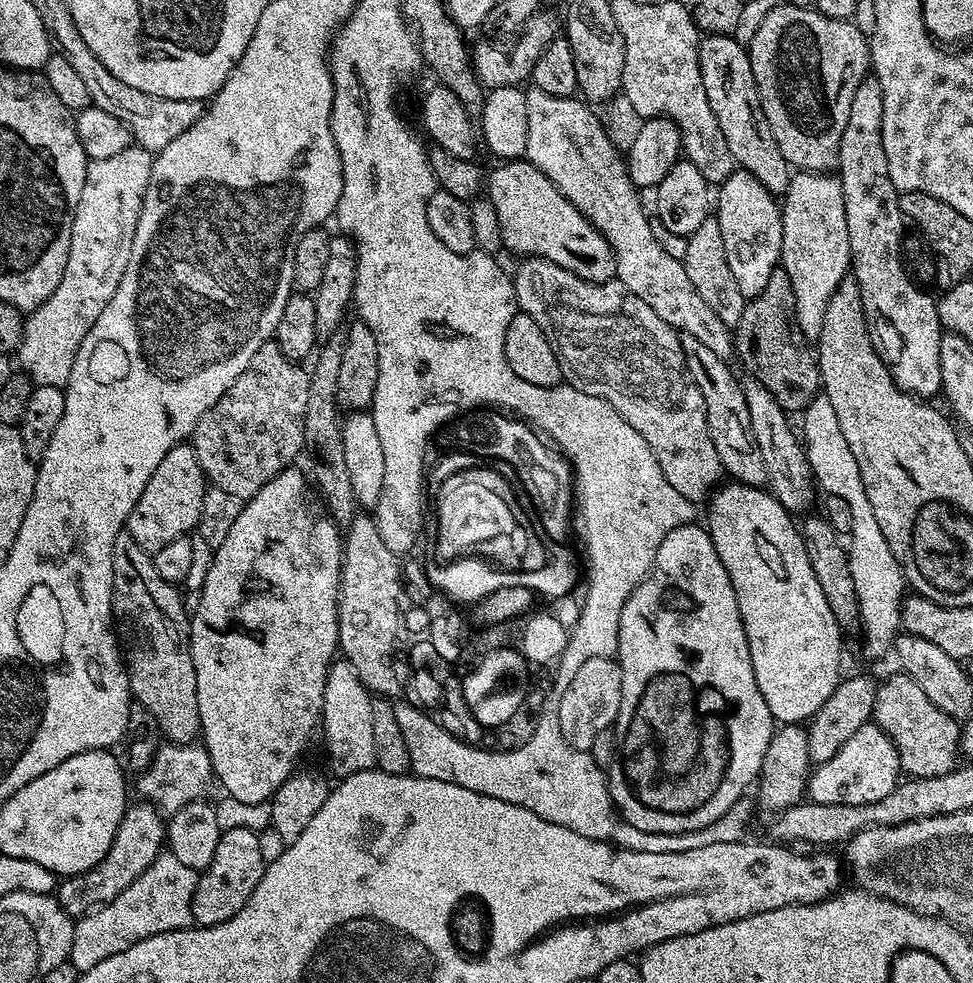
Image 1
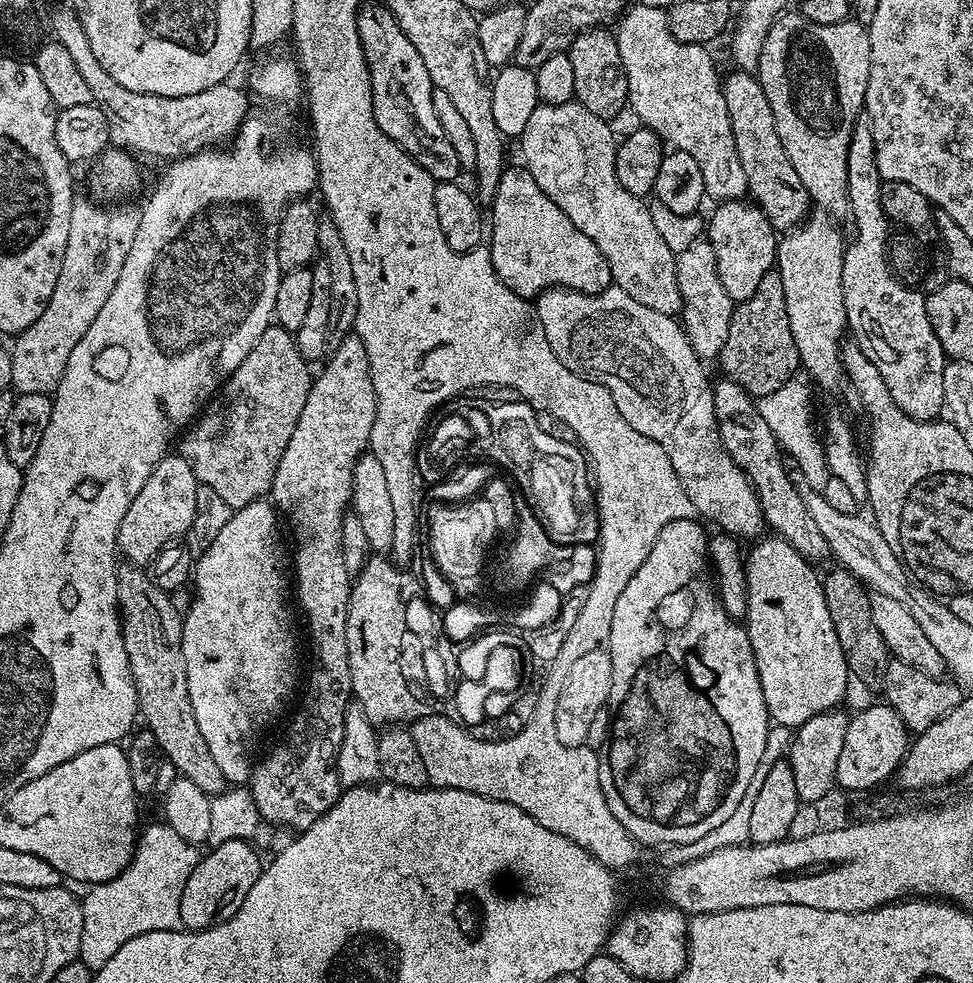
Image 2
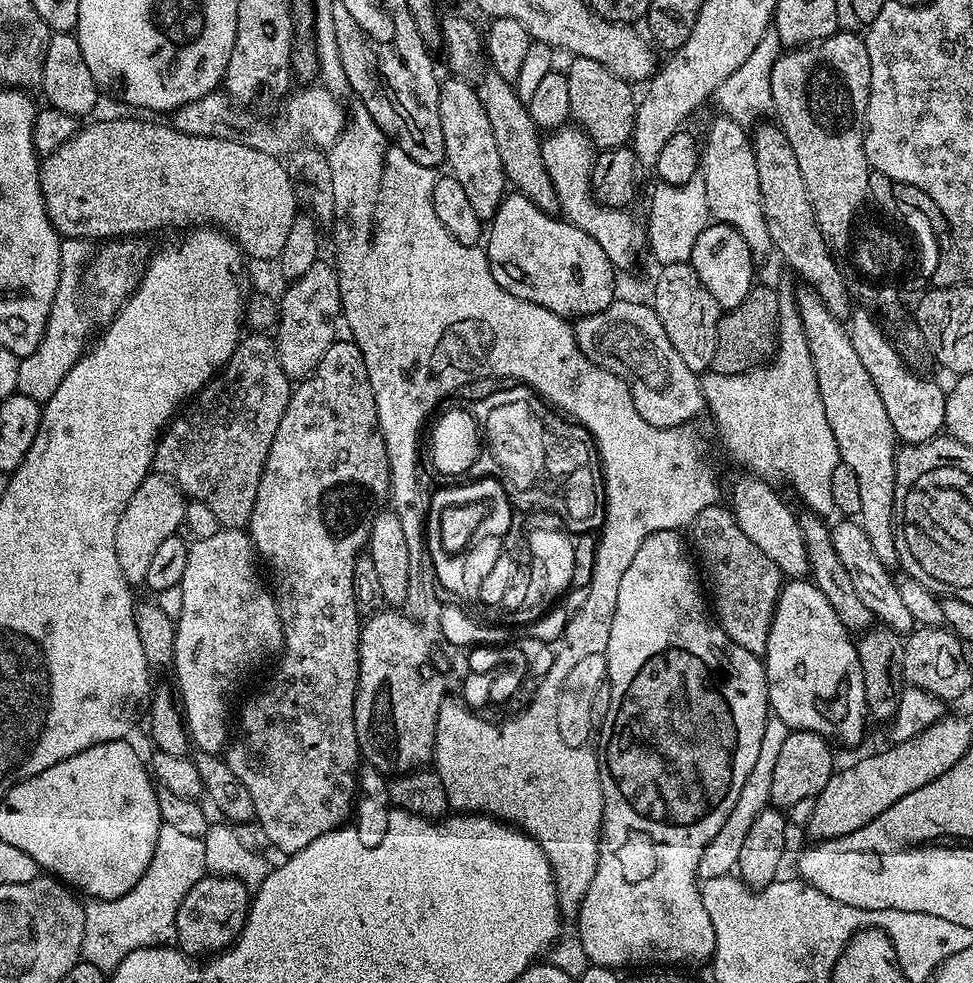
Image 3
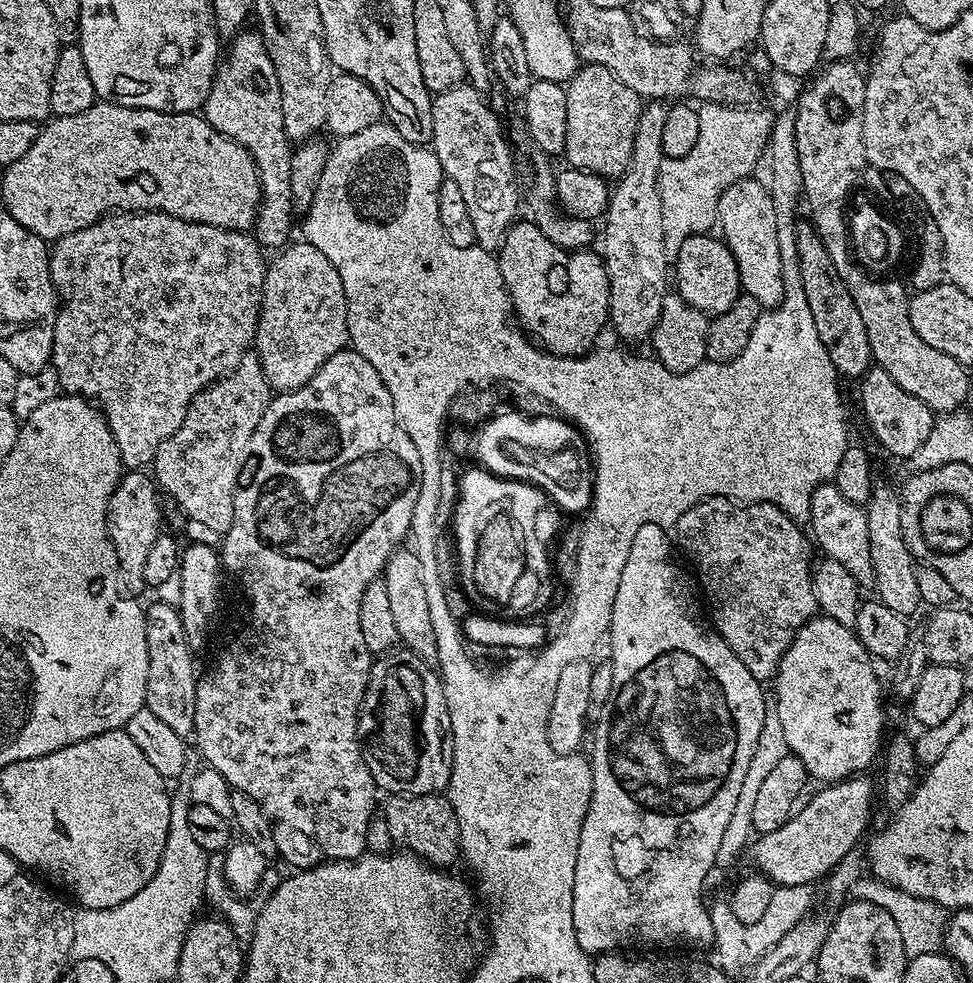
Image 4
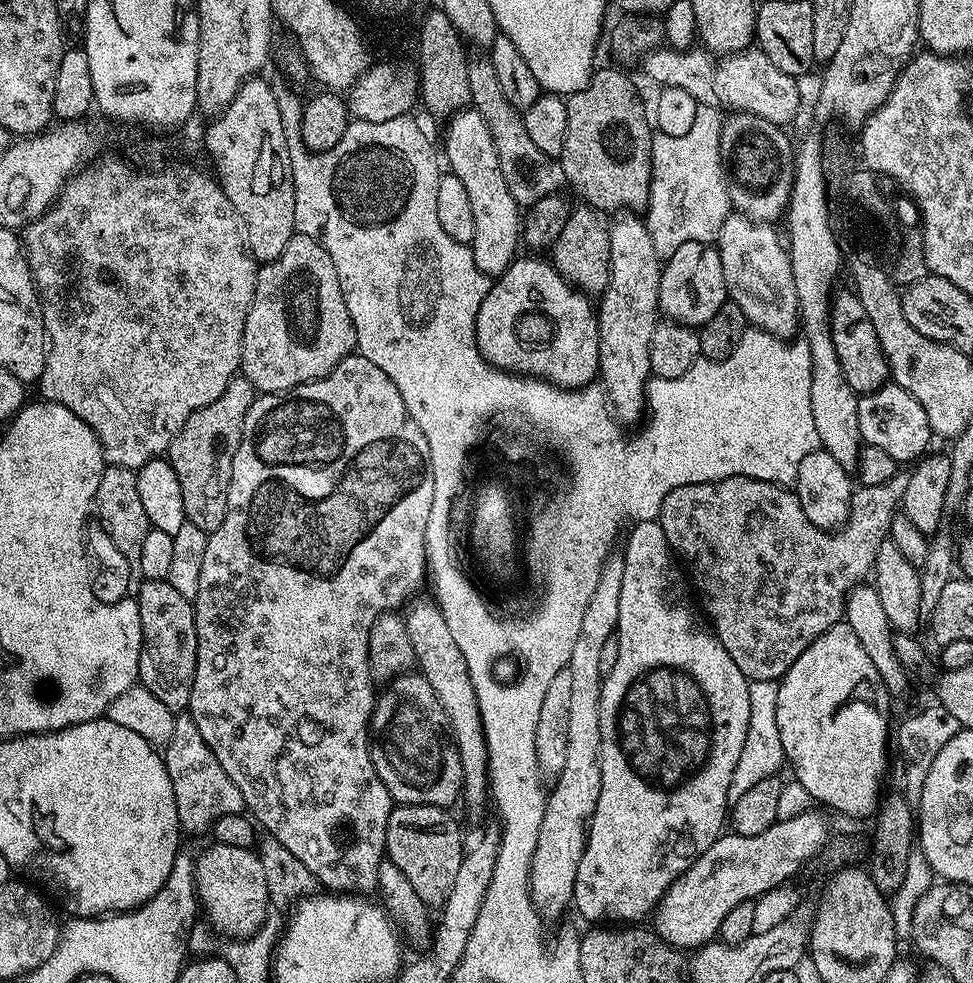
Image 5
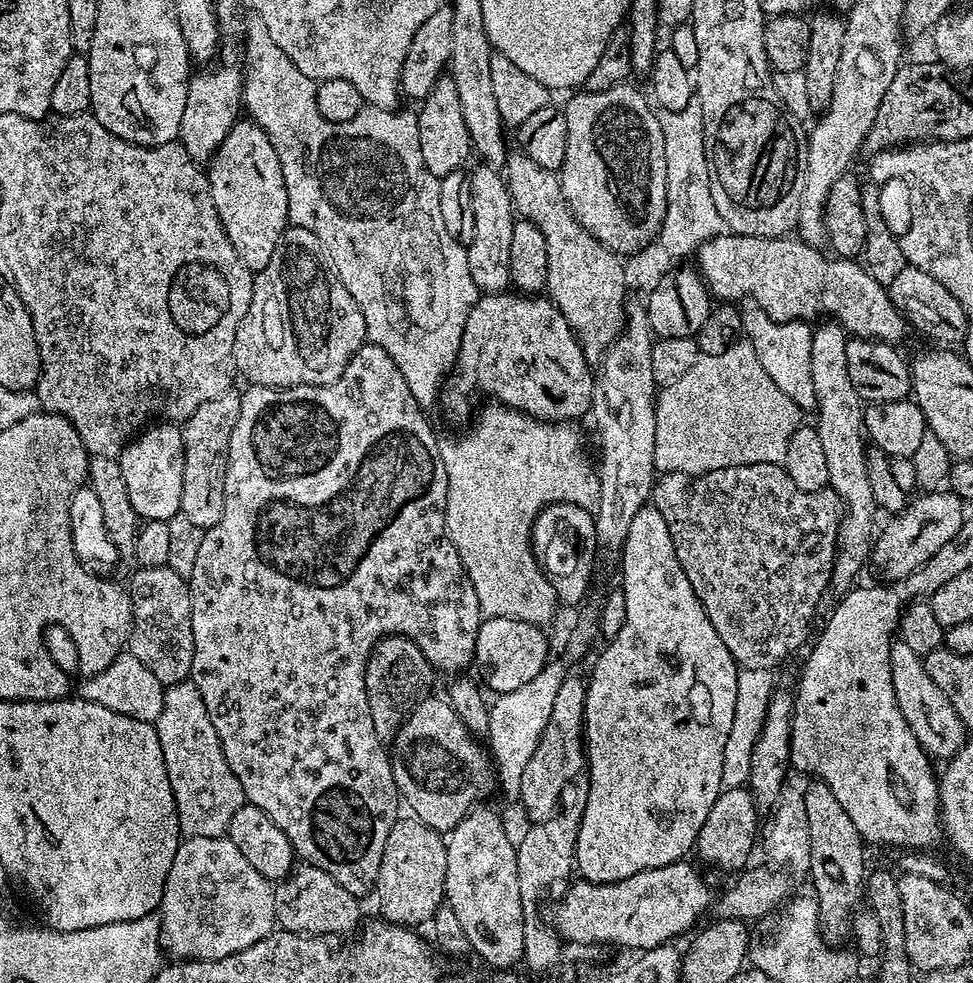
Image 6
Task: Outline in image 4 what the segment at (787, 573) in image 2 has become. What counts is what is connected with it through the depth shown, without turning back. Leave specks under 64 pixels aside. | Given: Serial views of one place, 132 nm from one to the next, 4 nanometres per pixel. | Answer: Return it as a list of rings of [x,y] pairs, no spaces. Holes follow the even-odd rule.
[[[823,614],[817,615],[808,621],[806,626],[802,626],[802,630],[794,638],[794,642],[786,650],[786,654],[780,663],[780,669],[777,670],[774,677],[774,695],[776,697],[776,705],[778,706],[778,719],[782,722],[782,731],[786,734],[786,746],[791,755],[797,756],[798,759],[806,766],[809,777],[824,780],[820,782],[839,782],[867,773],[868,767],[872,764],[872,759],[877,756],[882,748],[882,740],[880,744],[880,731],[884,728],[884,712],[880,709],[880,680],[876,677],[876,668],[873,657],[869,656],[867,650],[862,646],[862,642],[856,637],[855,631],[846,626],[842,626],[842,622],[838,622],[834,618]]]

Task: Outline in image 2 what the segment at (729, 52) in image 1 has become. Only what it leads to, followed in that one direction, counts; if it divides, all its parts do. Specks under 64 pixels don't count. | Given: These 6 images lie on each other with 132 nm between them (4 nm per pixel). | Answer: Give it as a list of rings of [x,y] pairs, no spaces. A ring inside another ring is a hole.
[[[732,70],[729,76],[723,77],[722,87],[726,98],[726,110],[730,114],[730,126],[734,130],[734,146],[738,146],[738,158],[746,174],[748,196],[754,201],[755,207],[764,211],[770,226],[776,229],[777,233],[787,234],[808,219],[813,203],[806,186],[802,186],[802,178],[798,178],[790,158],[786,158],[786,149],[782,147],[782,138],[778,138],[778,126],[774,122],[774,110],[770,110],[770,102],[766,102],[766,94],[760,81],[751,72]]]

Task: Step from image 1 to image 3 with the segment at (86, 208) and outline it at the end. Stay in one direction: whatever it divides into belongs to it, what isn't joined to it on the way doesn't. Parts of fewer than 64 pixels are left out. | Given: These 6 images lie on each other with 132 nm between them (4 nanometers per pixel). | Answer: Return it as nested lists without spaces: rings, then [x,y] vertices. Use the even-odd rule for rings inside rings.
[[[86,240],[60,241],[60,277],[58,290],[54,294],[54,302],[50,306],[50,318],[46,322],[46,330],[42,334],[42,342],[34,354],[23,357],[18,366],[18,382],[16,391],[26,394],[26,398],[46,401],[62,386],[62,378],[70,374],[70,370],[80,360],[86,351],[84,338],[88,334],[88,316],[84,313],[82,296],[82,281],[84,270],[94,255],[94,248]]]

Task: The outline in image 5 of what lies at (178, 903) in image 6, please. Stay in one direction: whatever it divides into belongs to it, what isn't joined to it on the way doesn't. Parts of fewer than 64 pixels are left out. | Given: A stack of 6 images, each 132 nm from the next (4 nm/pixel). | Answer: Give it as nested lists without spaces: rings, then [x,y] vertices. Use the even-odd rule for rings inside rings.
[[[213,843],[199,857],[195,857],[196,865],[196,898],[202,909],[202,916],[217,928],[224,938],[251,938],[265,927],[264,919],[268,916],[270,901],[266,890],[266,874],[262,874],[262,862],[252,848],[239,848]]]

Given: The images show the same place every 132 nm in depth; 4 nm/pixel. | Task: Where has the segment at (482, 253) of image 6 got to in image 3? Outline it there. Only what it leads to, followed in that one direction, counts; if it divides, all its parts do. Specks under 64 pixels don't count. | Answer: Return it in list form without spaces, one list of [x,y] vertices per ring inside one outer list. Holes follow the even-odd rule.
[[[459,78],[445,79],[440,85],[438,114],[442,118],[442,138],[444,139],[444,159],[450,169],[450,175],[458,178],[458,183],[466,189],[468,200],[474,205],[474,211],[482,221],[491,221],[496,211],[501,208],[506,195],[506,177],[502,158],[498,155],[498,142],[494,142],[492,120],[486,118],[486,110],[480,101],[479,91],[469,81]]]

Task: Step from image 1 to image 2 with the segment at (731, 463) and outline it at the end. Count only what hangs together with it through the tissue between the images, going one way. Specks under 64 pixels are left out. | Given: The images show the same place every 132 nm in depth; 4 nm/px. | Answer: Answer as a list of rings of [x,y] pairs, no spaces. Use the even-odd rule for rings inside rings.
[[[720,378],[720,381],[717,379],[712,393],[714,394],[716,421],[724,449],[728,451],[730,458],[734,458],[736,465],[744,471],[746,478],[752,484],[752,489],[756,491],[756,497],[764,511],[765,525],[775,535],[790,542],[790,546],[794,546],[794,550],[798,554],[802,554],[802,558],[807,560],[809,564],[816,566],[819,565],[819,560],[829,559],[830,553],[826,537],[822,535],[819,526],[814,522],[813,515],[806,508],[806,502],[802,500],[797,481],[792,481],[792,476],[788,473],[787,466],[784,465],[785,453],[782,451],[780,443],[777,442],[776,435],[770,430],[770,426],[766,426],[766,418],[762,418],[759,403],[745,388],[738,386],[738,382],[727,378]]]

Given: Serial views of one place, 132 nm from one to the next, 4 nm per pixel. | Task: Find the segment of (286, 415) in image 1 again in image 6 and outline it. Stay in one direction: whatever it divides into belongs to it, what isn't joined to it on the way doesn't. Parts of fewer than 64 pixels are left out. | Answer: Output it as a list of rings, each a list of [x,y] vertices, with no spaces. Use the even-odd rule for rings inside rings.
[[[229,390],[202,402],[188,420],[183,421],[184,465],[182,466],[182,502],[180,512],[191,518],[198,527],[210,529],[222,518],[224,509],[224,487],[226,486],[226,466],[230,450],[230,434],[238,423],[240,392]]]

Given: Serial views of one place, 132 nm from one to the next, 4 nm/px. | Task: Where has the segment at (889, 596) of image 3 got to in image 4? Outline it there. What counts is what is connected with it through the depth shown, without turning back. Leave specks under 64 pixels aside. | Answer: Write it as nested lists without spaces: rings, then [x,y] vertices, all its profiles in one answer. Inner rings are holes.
[[[825,482],[814,490],[810,498],[810,527],[810,536],[815,547],[819,551],[821,548],[827,559],[846,566],[846,570],[850,570],[850,574],[854,574],[854,578],[862,586],[874,585],[874,566],[870,562],[868,513],[861,505],[850,502],[850,498],[846,498],[842,490],[836,488],[835,483]]]

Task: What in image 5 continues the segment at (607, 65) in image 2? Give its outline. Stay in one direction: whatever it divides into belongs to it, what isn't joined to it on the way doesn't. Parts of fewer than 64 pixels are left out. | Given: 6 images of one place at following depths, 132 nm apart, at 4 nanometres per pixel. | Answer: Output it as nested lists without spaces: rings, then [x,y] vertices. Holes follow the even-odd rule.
[[[619,67],[604,68],[593,71],[591,82],[582,90],[572,93],[567,97],[568,117],[566,118],[566,146],[562,146],[562,154],[559,156],[559,162],[564,167],[565,181],[581,196],[585,205],[599,210],[601,213],[612,212],[611,214],[620,214],[627,210],[632,214],[640,214],[647,209],[648,195],[650,194],[650,182],[652,181],[652,133],[653,125],[650,123],[650,116],[644,113],[644,104],[640,101],[640,96],[636,93],[636,88],[632,85],[632,80]]]

